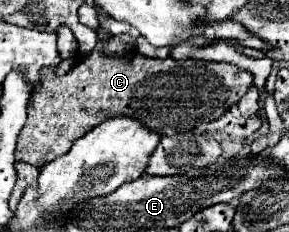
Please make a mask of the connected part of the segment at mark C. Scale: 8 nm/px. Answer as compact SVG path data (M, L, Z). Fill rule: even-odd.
M99 39L89 55L77 53L73 67L65 75L57 75L57 67L41 69L41 79L27 107L27 121L17 137L17 161L43 167L65 155L73 141L113 117L137 119L161 137L191 131L221 117L253 85L253 75L231 63L153 59L135 49L127 51L127 55L111 57L103 53L105 43L107 39Z

